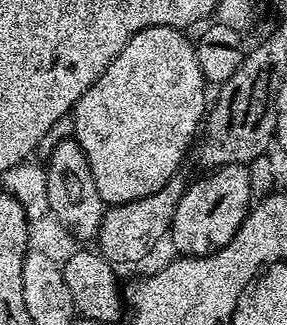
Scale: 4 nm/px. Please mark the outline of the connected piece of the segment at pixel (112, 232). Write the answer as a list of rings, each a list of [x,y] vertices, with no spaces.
[[[178,168],[173,178],[169,178],[169,182],[161,190],[128,204],[116,204],[104,211],[97,235],[97,248],[108,263],[112,266],[139,264],[158,246],[159,239],[162,236],[164,239],[170,233],[177,202],[181,202],[183,191],[193,180],[189,168]]]

